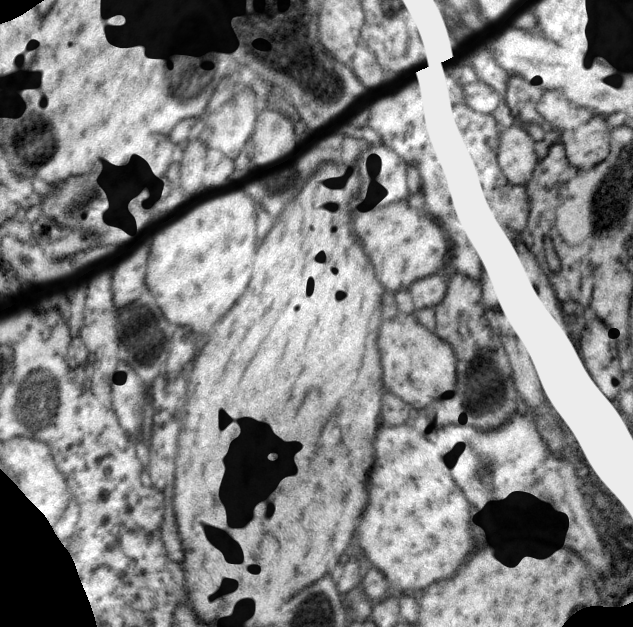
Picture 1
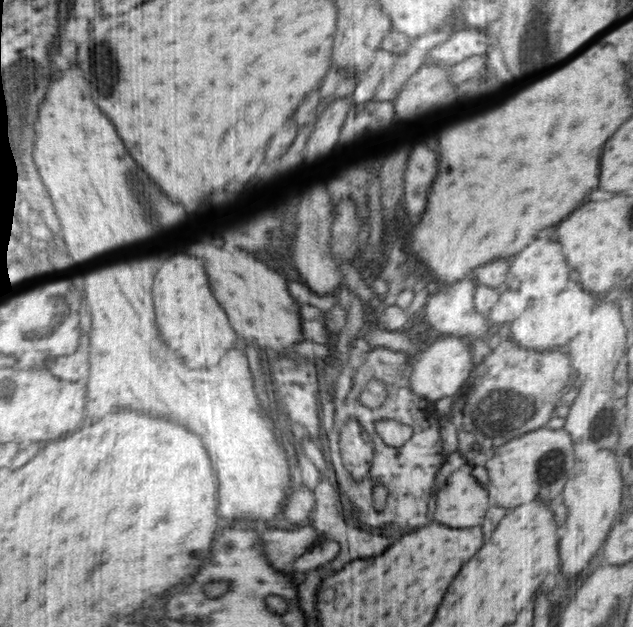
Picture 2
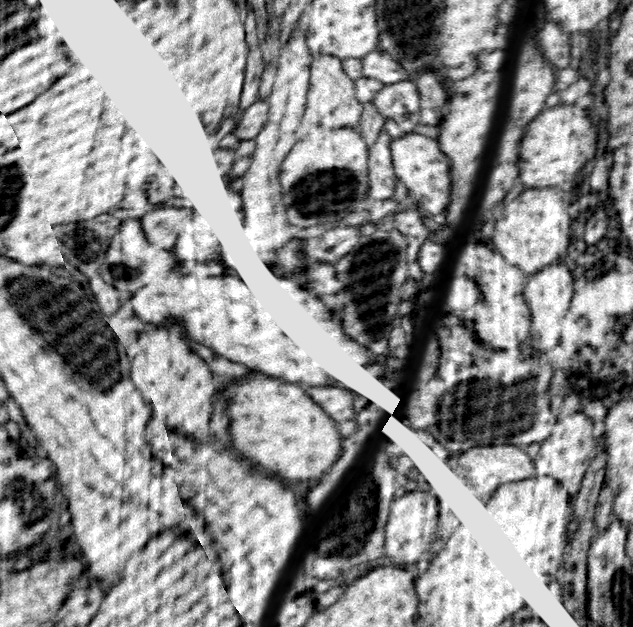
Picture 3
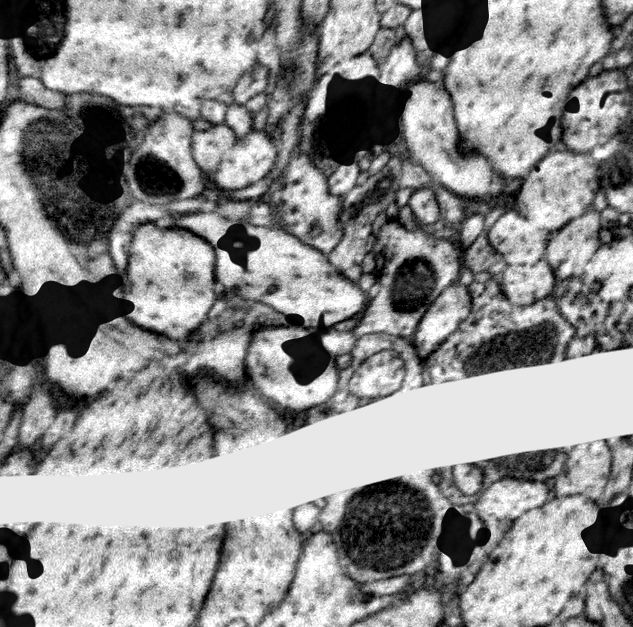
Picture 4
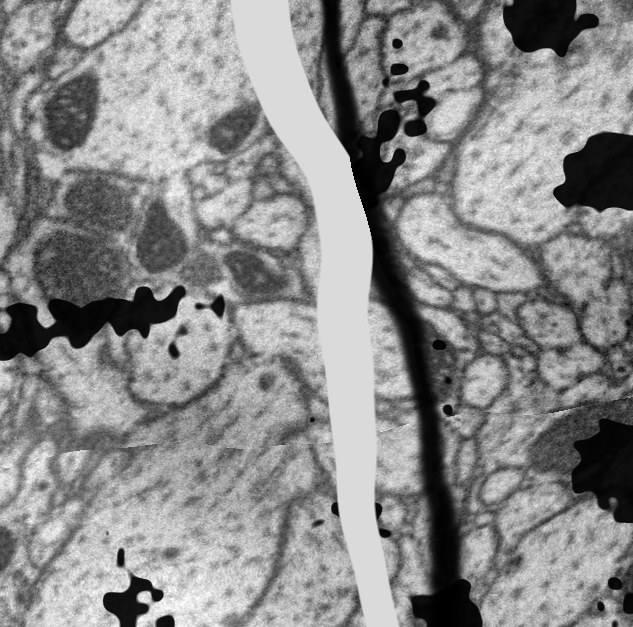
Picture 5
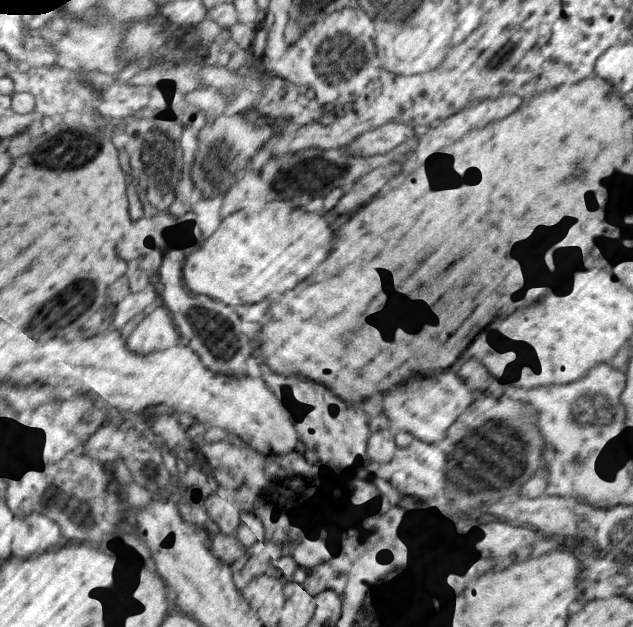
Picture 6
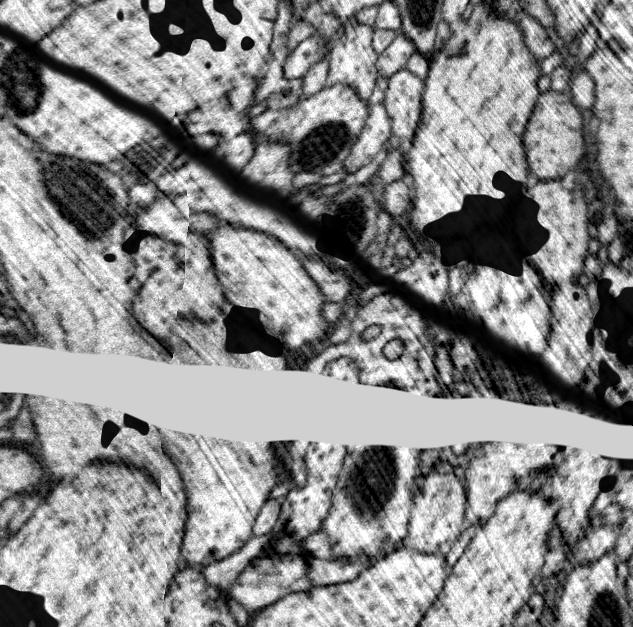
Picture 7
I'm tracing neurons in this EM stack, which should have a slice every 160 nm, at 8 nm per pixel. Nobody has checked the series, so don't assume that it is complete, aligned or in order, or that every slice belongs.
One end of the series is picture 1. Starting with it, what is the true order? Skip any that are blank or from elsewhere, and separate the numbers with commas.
1, 6, 5, 4, 3, 7, 2

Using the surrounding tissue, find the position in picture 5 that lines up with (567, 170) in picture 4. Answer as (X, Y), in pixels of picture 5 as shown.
(578, 262)

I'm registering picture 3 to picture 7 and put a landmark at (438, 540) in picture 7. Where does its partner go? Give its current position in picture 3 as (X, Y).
(407, 551)

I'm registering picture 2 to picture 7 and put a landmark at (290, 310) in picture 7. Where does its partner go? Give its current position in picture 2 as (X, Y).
(294, 348)

